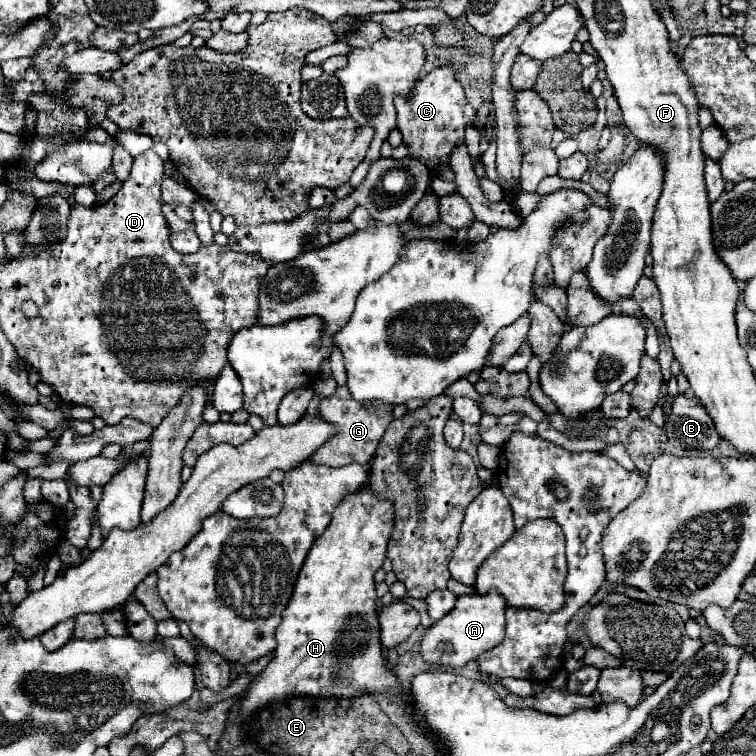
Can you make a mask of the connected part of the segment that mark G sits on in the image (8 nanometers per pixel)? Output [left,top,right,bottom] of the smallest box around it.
[312,385,392,467]

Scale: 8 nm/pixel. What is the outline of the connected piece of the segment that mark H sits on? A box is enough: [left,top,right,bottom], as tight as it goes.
[240,483,400,715]

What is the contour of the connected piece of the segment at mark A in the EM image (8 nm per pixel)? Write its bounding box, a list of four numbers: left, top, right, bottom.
[420,589,506,667]

